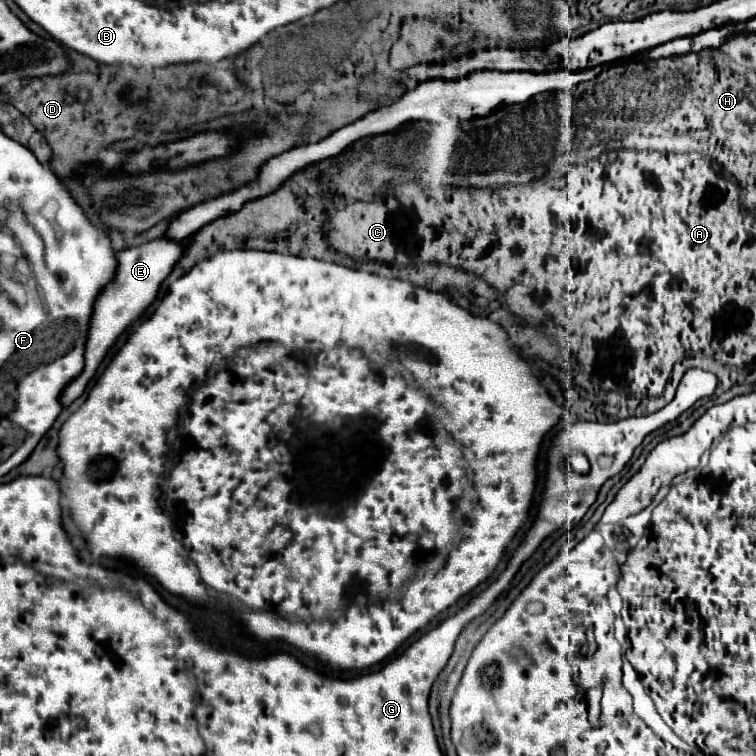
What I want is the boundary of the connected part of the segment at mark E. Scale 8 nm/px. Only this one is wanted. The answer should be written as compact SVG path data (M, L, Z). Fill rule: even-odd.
M158 238L148 244L130 246L130 248L116 252L116 262L118 262L116 274L114 274L112 282L100 290L100 294L96 296L96 302L92 306L86 350L84 350L84 370L72 382L68 382L60 394L64 408L70 406L78 396L82 396L82 392L86 390L86 384L96 374L96 368L104 360L106 352L114 346L118 336L154 302L160 282L170 274L178 256L182 256L182 248L186 248L186 240L174 242L168 238Z

